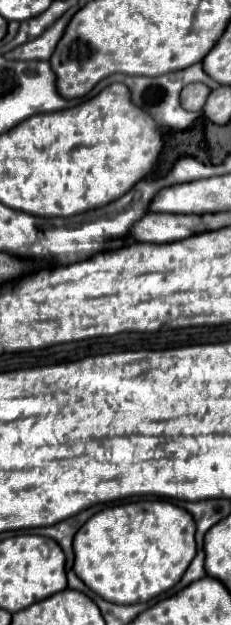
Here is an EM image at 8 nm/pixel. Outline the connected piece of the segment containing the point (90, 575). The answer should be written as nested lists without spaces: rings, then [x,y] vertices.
[[[163,500],[109,506],[89,518],[73,540],[75,574],[99,596],[115,604],[149,602],[173,588],[195,558],[195,520]]]

